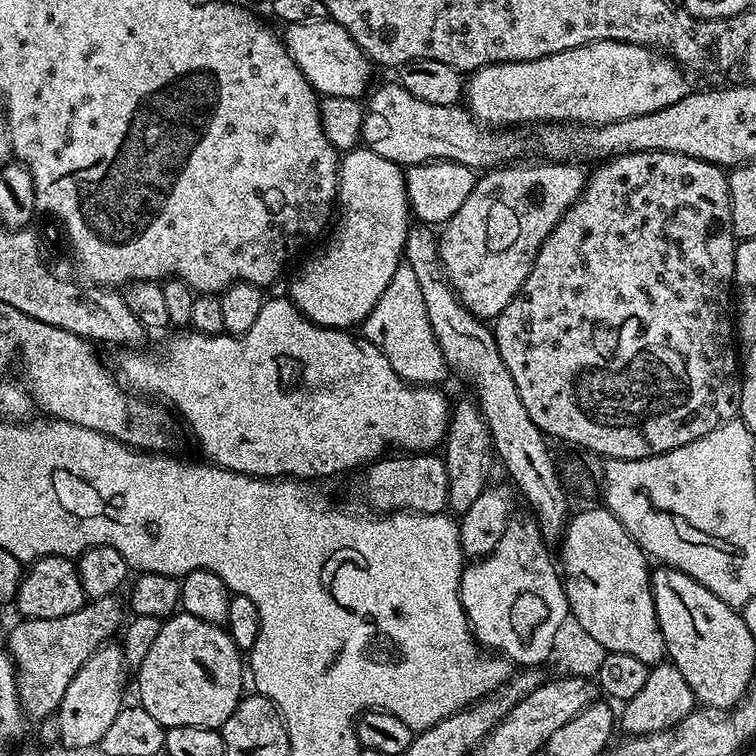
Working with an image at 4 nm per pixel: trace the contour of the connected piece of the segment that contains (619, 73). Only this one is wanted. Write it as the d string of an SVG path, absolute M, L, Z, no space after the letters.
M599 40L583 44L546 58L491 64L471 73L466 80L466 107L481 124L504 130L509 126L547 126L549 124L609 124L638 114L650 114L678 102L688 95L690 85L685 69L671 55L641 44Z

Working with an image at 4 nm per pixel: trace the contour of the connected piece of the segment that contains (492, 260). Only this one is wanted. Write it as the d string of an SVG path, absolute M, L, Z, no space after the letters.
M546 159L528 163L512 162L485 171L470 190L470 198L438 236L440 261L452 289L485 322L510 306L526 282L542 242L584 192L586 172L579 163Z

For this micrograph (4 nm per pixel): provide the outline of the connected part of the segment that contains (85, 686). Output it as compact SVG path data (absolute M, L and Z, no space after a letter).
M109 642L98 649L70 678L70 686L66 686L66 694L62 694L62 702L54 715L58 720L59 743L68 748L93 748L100 743L102 734L118 718L120 709L125 707L124 700L124 649L119 643Z

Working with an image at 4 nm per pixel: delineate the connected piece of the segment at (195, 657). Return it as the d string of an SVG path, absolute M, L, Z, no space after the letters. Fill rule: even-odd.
M183 610L177 611L175 614L169 616L161 623L158 630L158 639L150 646L150 651L147 652L146 658L142 658L140 667L135 673L136 684L140 687L140 700L138 700L139 707L146 710L146 714L150 714L156 721L167 730L170 728L177 728L178 726L198 726L199 728L215 728L220 729L226 722L226 718L230 718L230 714L234 714L234 710L238 706L238 702L245 695L246 689L246 660L242 657L242 649L234 642L234 638L230 638L227 627L211 624L208 621L203 621L202 618L192 617L191 614Z

